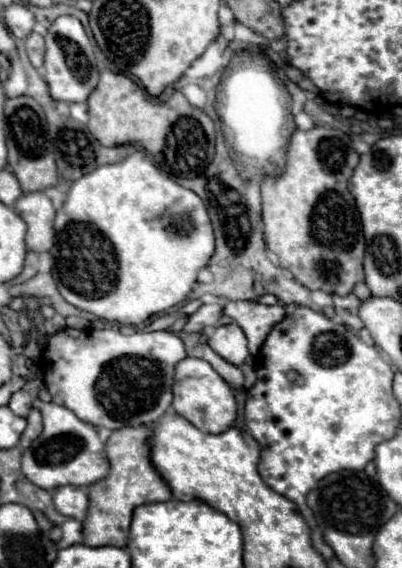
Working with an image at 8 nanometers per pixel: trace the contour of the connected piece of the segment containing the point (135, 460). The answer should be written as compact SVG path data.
M140 425L140 427L116 429L106 441L106 453L110 459L110 475L88 487L90 505L88 505L88 513L84 519L84 543L86 545L126 547L126 539L130 533L130 517L132 517L134 507L144 505L144 503L172 499L172 491L168 483L162 479L162 475L152 465L150 447L148 447L150 437L152 437L152 427Z

